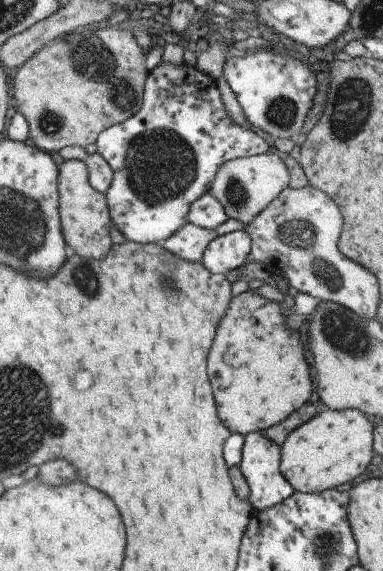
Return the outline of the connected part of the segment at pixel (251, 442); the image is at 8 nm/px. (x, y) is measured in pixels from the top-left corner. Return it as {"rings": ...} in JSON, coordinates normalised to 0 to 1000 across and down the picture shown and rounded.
{"rings":[[[658,755],[634,762],[624,813],[627,827],[650,855],[648,883],[653,883],[658,897],[689,895],[692,890],[749,874],[765,863],[762,853],[728,825],[734,781],[708,776],[708,771],[681,757]]]}

